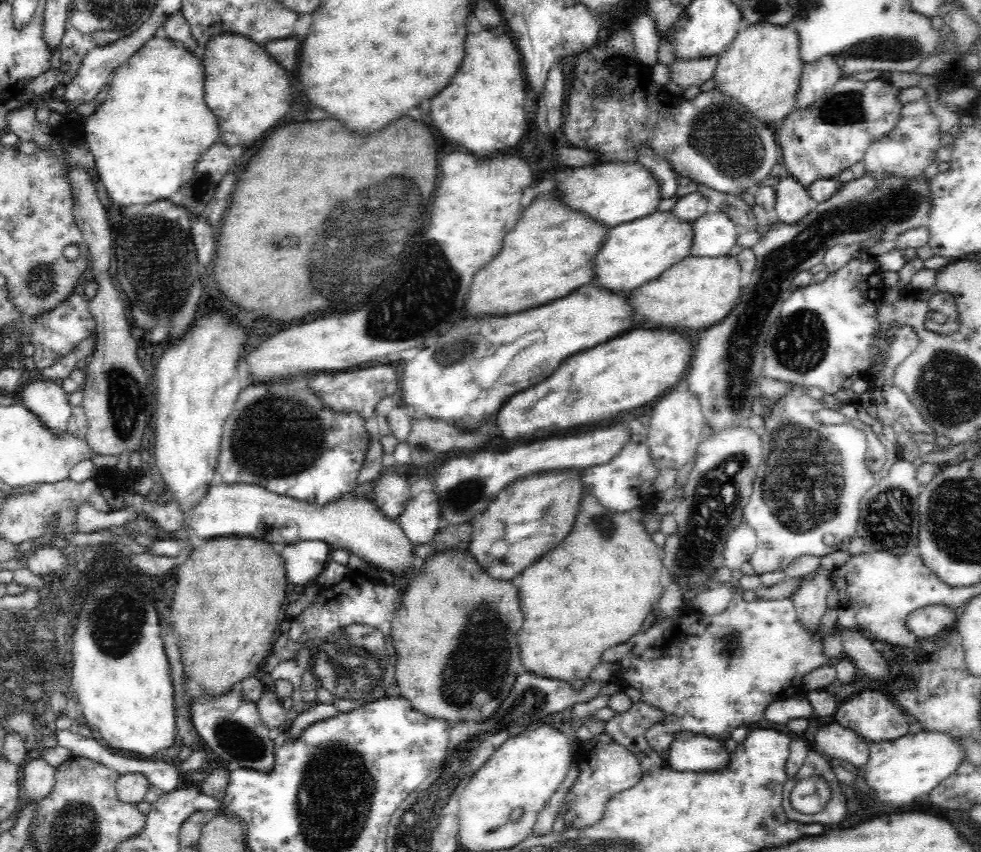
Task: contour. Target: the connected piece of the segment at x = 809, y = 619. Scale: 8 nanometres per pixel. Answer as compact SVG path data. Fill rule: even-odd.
M818 570L815 578L800 576L798 588L789 599L795 606L799 622L810 631L815 631L816 626L821 624L821 619L826 612L826 596L832 584L830 573Z

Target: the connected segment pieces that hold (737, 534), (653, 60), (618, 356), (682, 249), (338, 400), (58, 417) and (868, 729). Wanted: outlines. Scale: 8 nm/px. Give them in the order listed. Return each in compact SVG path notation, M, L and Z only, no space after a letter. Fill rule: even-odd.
M742 522L728 538L724 550L725 567L733 572L741 572L743 564L750 561L750 558L757 550L757 536L755 531L745 522Z
M638 14L627 26L636 45L636 60L643 66L651 67L657 63L659 34L655 20L648 14Z
M638 328L638 330L632 330L632 332L628 332L628 334L624 334L624 336L620 336L620 338L616 338L616 340L610 340L610 342L606 342L606 344L602 344L602 346L596 346L596 348L592 348L592 350L588 350L588 352L580 352L580 354L568 358L568 360L566 360L566 362L564 362L548 380L544 379L542 382L536 383L536 386L528 387L526 390L521 391L520 394L515 394L512 398L509 398L508 402L505 402L504 406L502 406L493 417L496 426L502 430L503 436L508 438L508 440L512 440L512 438L534 440L534 438L540 438L538 434L550 436L550 434L560 434L560 432L570 430L570 428L576 428L576 426L578 426L578 428L590 426L590 424L594 424L594 422L606 424L608 422L602 422L602 420L612 418L616 412L626 412L626 410L632 410L632 408L636 408L636 406L644 406L644 404L650 404L650 402L654 404L654 400L658 400L670 390L683 384L684 377L686 376L690 362L693 359L695 340L692 340L692 338L694 338L694 336L684 336L684 334L670 332L670 330L671 329L646 330L646 328Z
M657 211L648 217L609 228L604 246L596 258L594 282L598 282L600 287L604 287L604 289L616 290L616 292L628 292L632 288L648 284L651 280L658 278L665 270L691 255L692 242L694 242L693 223L674 216L672 211Z
M374 366L374 368L362 368L356 372L336 372L336 374L320 374L318 378L310 380L308 387L320 396L320 400L328 408L336 412L356 411L368 420L374 416L375 406L380 400L392 397L398 390L398 378L396 370L392 366Z
M34 381L23 386L18 397L21 405L35 414L50 434L66 434L68 422L72 418L72 405L59 381Z
M870 690L860 692L856 697L850 696L849 698L841 699L839 707L833 716L834 722L852 729L872 744L880 744L880 742L888 742L909 735L910 724L913 722L912 716L904 713L904 709L901 708L900 704L896 705L894 701L888 696L884 696L882 692Z

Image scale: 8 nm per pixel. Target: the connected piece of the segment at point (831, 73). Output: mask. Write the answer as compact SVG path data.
M824 54L814 62L806 63L798 92L797 108L806 108L818 98L827 95L842 78L843 72L832 54Z

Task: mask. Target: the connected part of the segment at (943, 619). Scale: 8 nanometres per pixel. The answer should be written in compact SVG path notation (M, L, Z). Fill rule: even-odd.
M942 603L923 606L908 616L908 629L918 639L933 639L940 631L952 628L958 623L963 607L951 608L950 605Z

